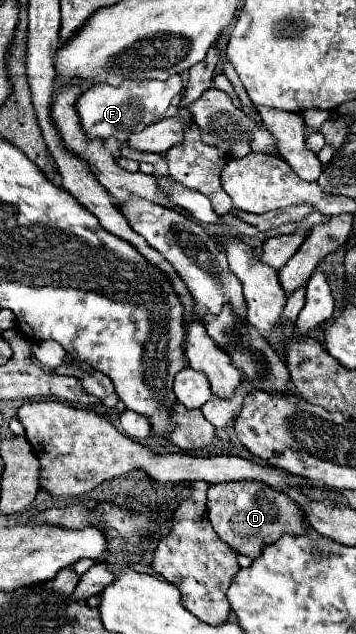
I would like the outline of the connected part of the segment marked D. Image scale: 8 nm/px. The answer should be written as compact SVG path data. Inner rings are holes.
M235 480L209 484L207 500L207 514L213 530L237 554L243 554L251 560L259 556L265 544L273 544L275 540L279 540L281 534L305 534L309 530L299 506L287 494L273 490L263 482Z

